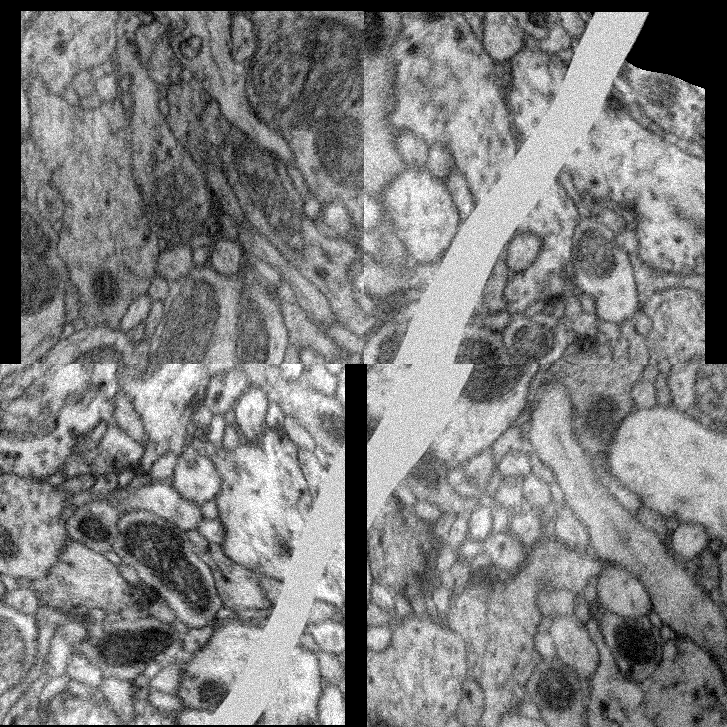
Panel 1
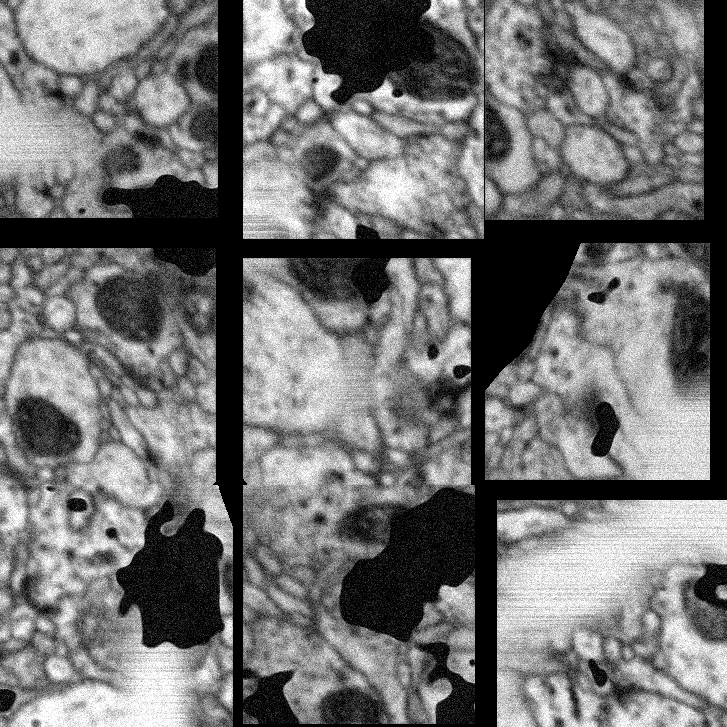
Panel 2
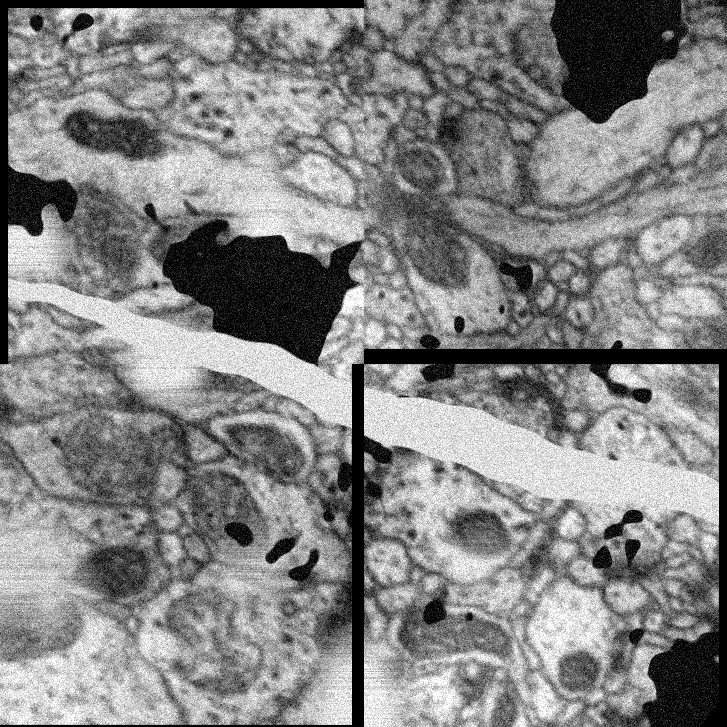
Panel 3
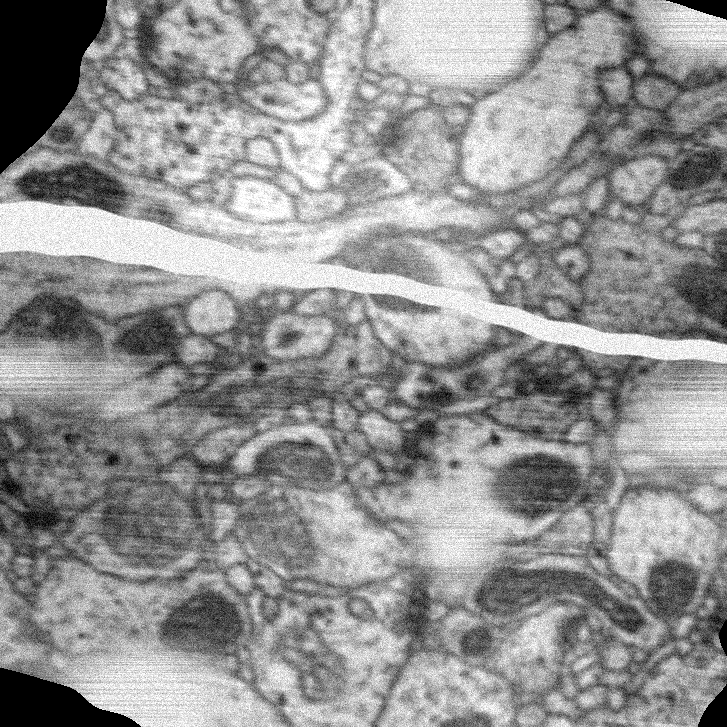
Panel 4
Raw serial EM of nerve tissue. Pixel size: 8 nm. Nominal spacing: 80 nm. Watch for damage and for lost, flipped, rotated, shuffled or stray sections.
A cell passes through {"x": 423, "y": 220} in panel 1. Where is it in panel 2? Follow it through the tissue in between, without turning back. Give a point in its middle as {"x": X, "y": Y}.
{"x": 589, "y": 154}

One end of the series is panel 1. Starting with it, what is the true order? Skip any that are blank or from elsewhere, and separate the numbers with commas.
1, 3, 4, 2

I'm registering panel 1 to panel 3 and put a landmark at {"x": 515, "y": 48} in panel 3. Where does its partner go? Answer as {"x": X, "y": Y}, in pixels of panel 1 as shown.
{"x": 687, "y": 353}

